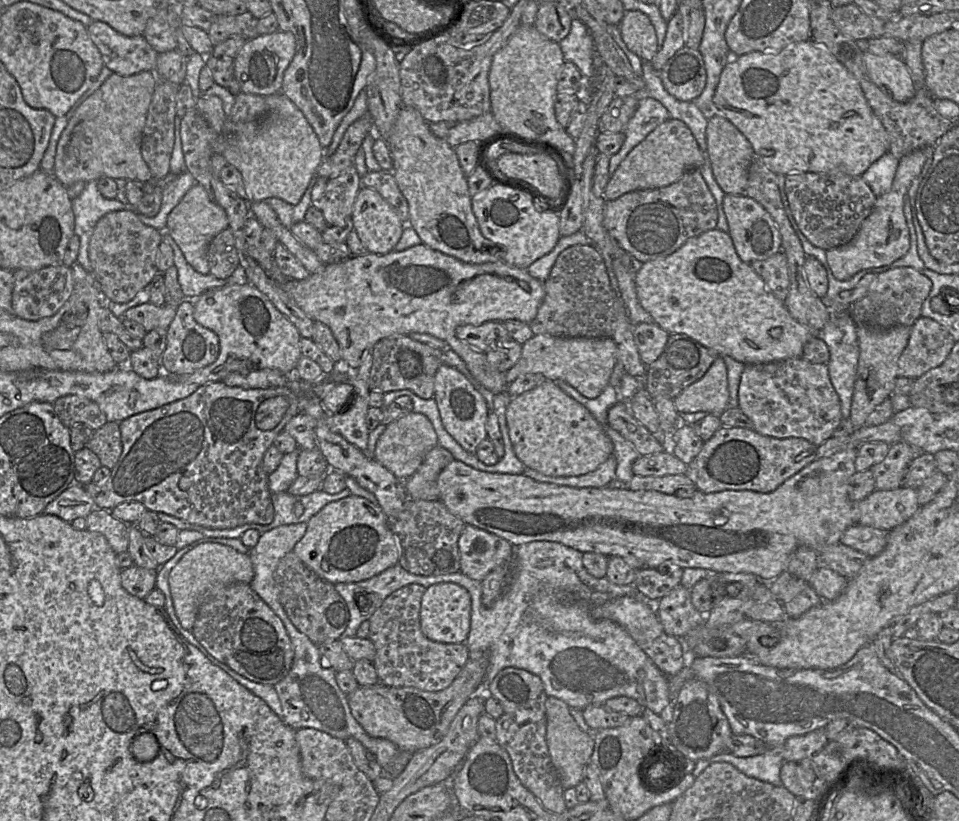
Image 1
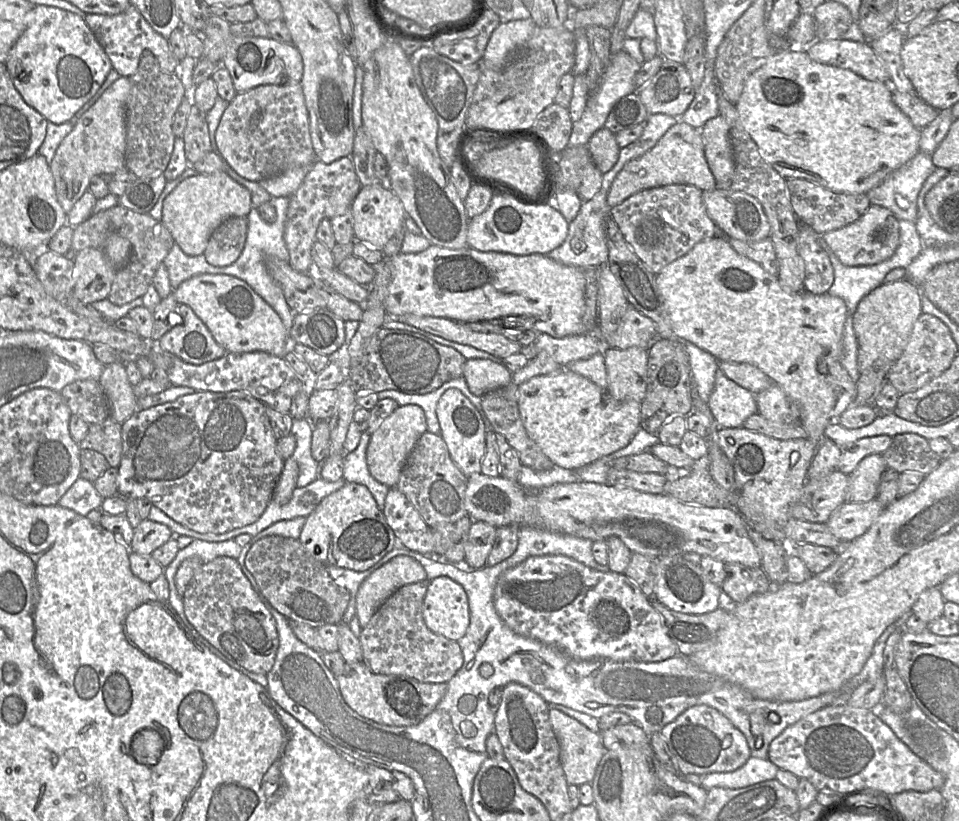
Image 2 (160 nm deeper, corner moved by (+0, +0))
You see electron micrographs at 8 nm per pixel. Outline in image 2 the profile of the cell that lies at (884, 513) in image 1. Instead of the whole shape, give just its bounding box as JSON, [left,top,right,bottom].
[826,499,884,543]

